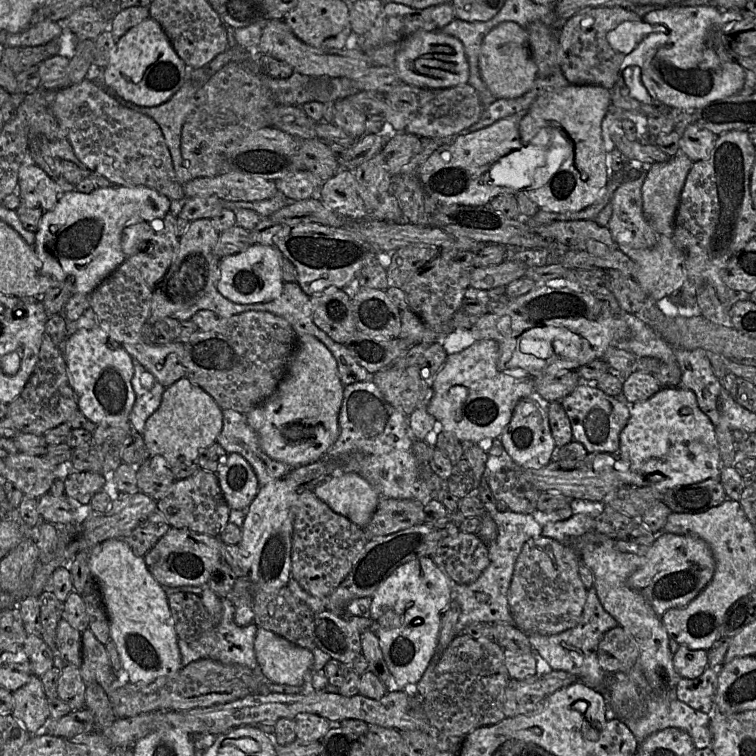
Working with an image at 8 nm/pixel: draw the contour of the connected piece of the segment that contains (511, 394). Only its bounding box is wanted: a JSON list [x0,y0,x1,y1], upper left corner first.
[427,339,535,443]

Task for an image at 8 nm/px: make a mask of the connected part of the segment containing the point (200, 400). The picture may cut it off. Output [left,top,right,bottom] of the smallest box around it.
[142,378,223,468]

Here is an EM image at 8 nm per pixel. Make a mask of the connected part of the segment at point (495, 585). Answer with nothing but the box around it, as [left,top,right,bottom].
[454,478,543,635]

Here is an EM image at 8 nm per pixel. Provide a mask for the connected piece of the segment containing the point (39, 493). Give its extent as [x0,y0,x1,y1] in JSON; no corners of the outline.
[3,452,69,499]

